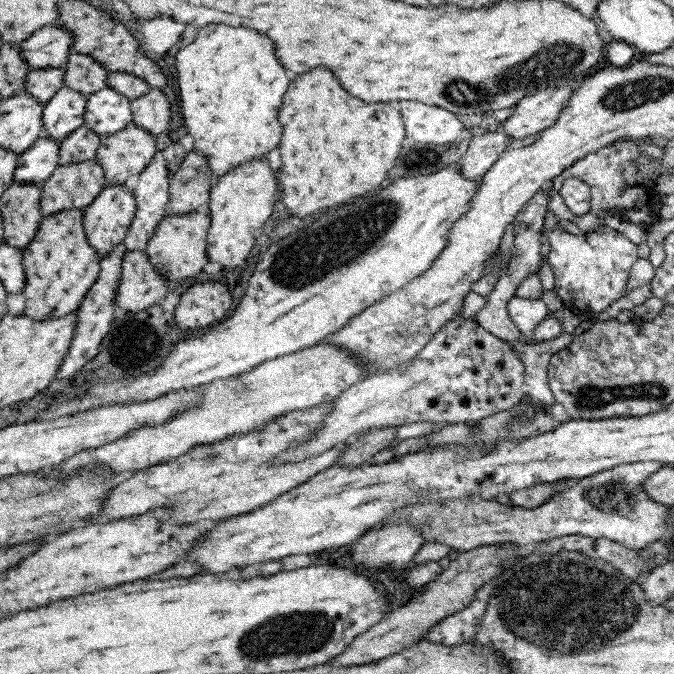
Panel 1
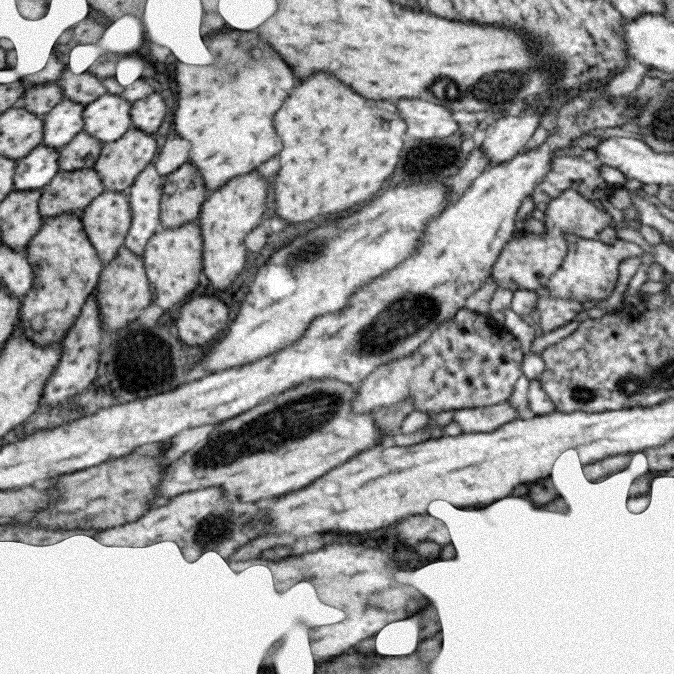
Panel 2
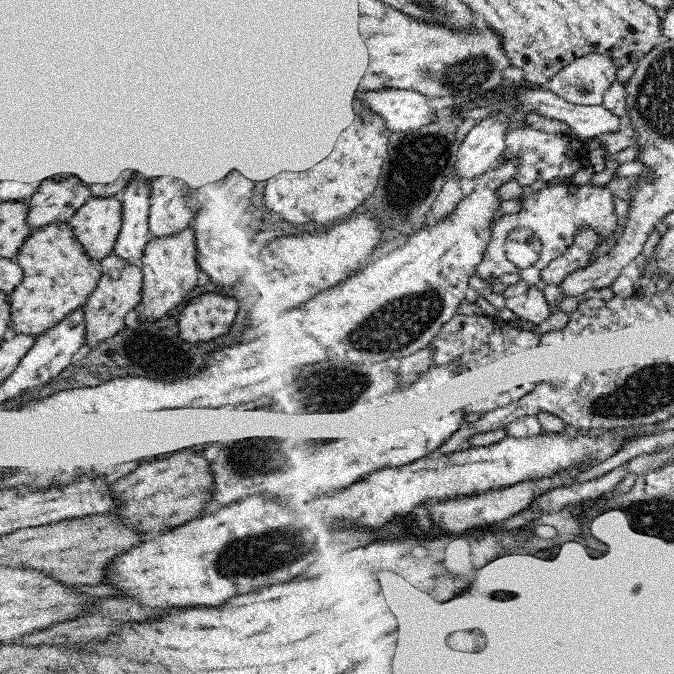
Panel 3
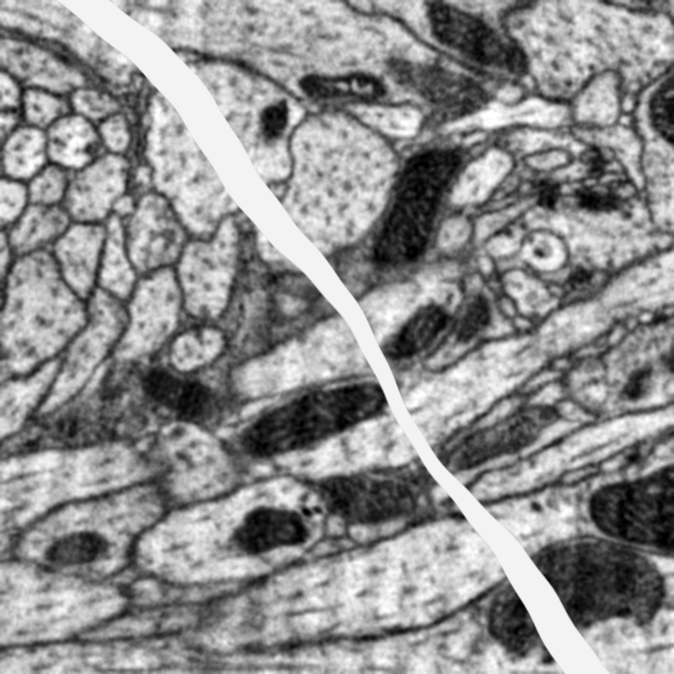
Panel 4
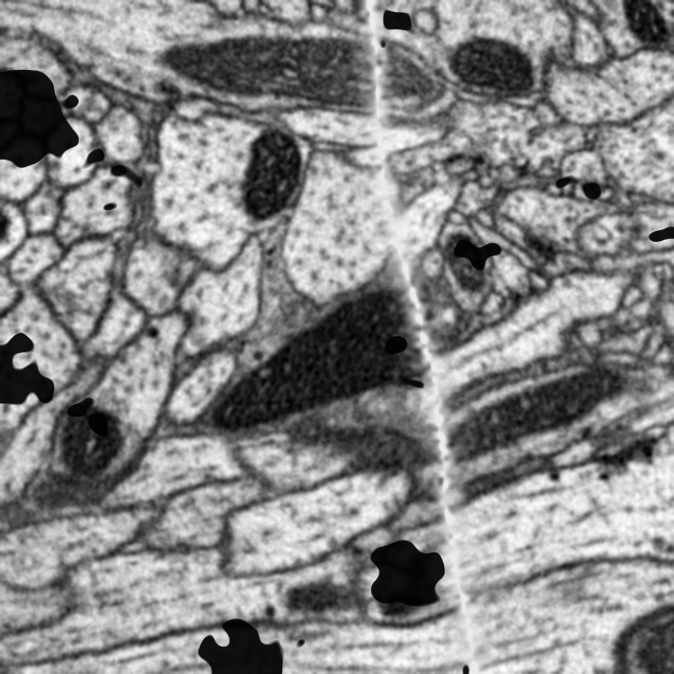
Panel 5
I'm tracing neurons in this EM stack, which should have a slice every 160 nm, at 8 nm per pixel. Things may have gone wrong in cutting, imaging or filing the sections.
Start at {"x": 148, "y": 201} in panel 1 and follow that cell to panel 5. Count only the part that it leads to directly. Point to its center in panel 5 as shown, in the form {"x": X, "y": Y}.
{"x": 123, "y": 323}

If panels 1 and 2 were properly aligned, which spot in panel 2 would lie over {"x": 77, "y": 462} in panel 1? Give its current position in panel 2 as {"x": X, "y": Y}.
{"x": 85, "y": 471}

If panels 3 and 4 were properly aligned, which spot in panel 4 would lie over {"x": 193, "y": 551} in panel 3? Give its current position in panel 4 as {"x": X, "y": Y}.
{"x": 177, "y": 537}

